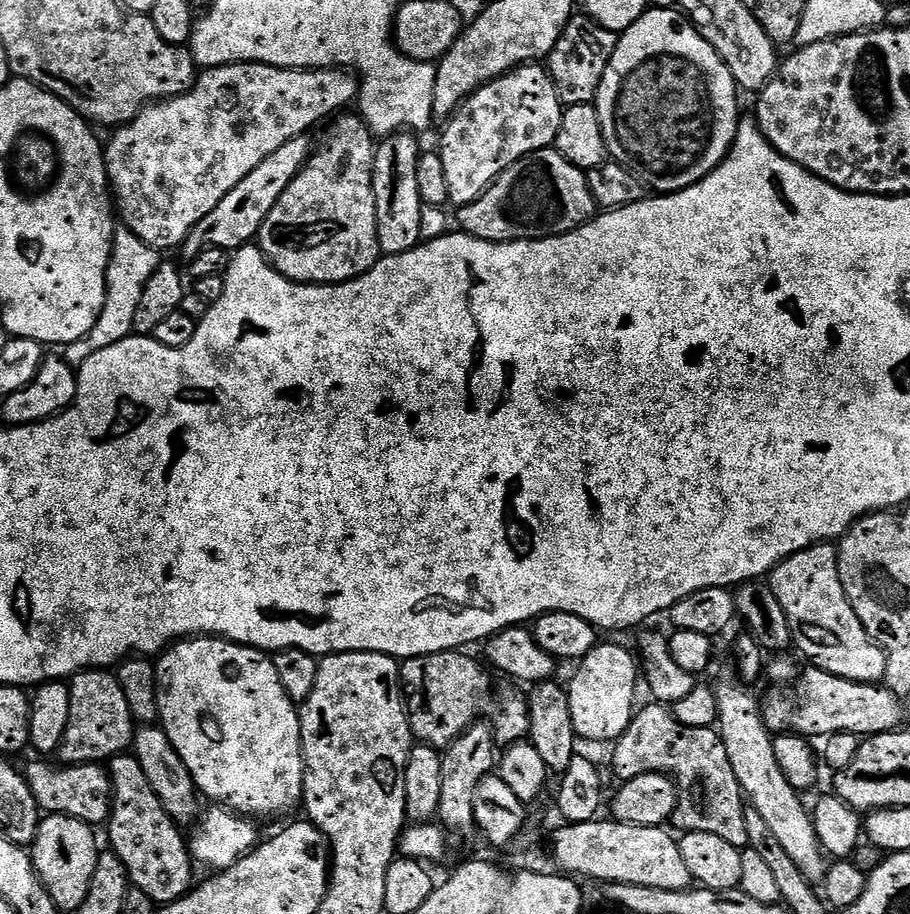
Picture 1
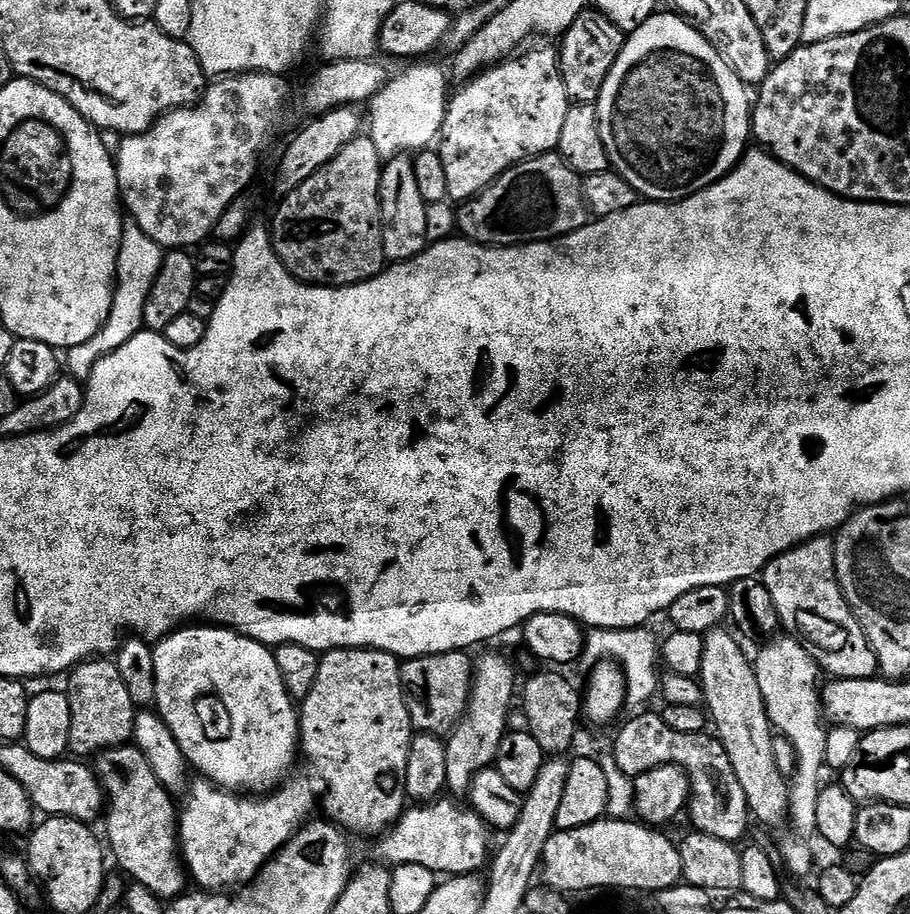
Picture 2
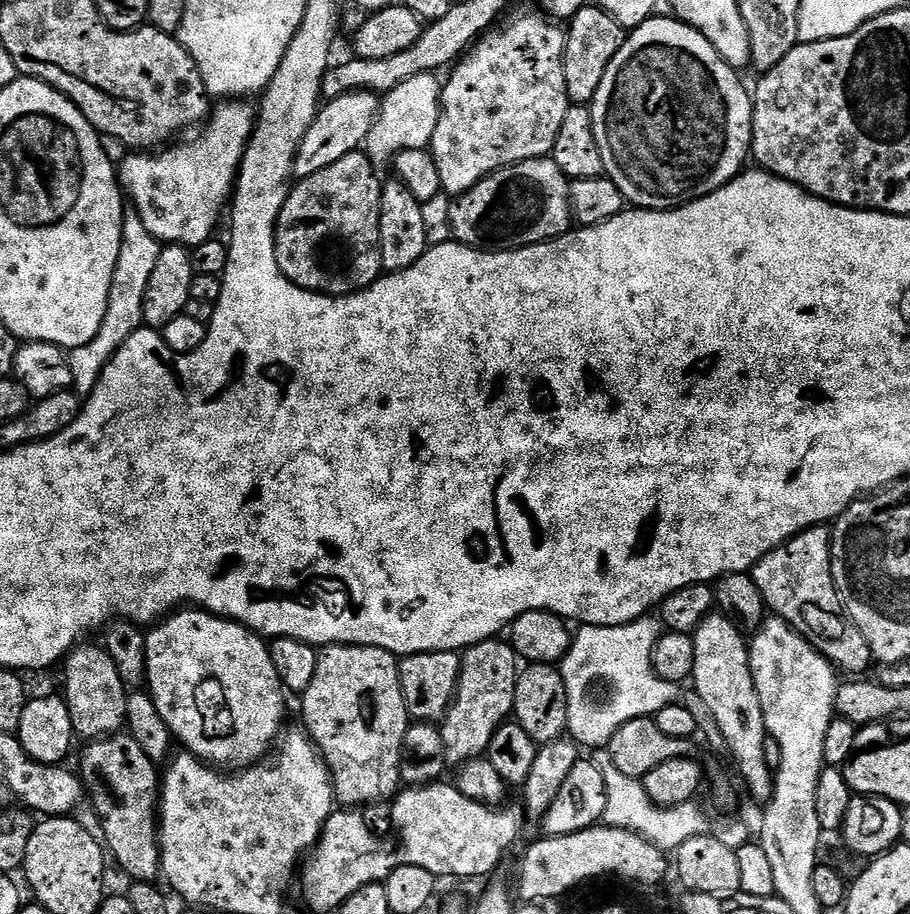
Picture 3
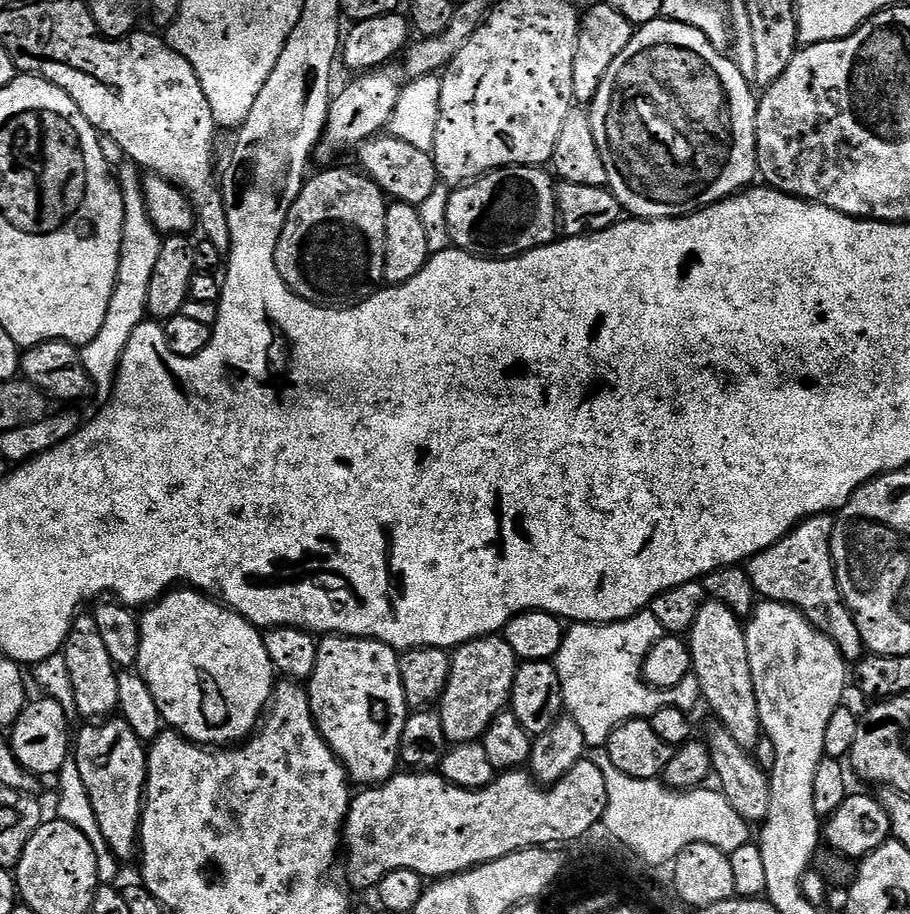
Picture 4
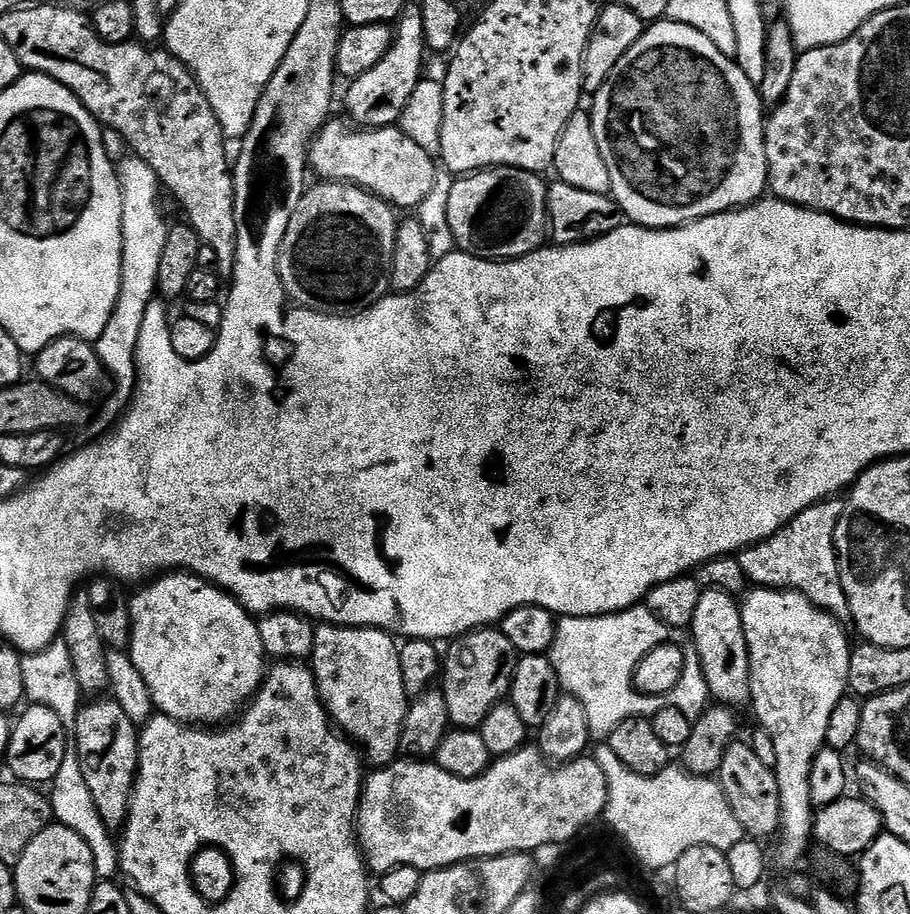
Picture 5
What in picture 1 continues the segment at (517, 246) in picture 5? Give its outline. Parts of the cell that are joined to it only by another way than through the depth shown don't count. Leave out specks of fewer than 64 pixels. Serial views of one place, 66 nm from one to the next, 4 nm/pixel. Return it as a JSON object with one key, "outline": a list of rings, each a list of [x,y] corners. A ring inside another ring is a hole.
{"outline":[[[555,146],[532,152],[514,162],[469,204],[459,205],[454,220],[459,231],[495,244],[509,244],[515,240],[541,240],[561,236],[581,228],[597,215],[598,205],[590,194],[585,169],[566,162]]]}

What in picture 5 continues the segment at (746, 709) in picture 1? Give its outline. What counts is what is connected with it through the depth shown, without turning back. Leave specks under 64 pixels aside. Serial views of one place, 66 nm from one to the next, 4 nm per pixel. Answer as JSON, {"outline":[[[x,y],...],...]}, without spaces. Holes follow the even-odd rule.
{"outline":[[[717,588],[704,591],[698,598],[698,610],[690,629],[691,643],[702,662],[702,674],[706,678],[709,697],[733,710],[747,705],[752,699],[750,658],[746,646],[746,634],[742,626],[742,614],[737,597]]]}

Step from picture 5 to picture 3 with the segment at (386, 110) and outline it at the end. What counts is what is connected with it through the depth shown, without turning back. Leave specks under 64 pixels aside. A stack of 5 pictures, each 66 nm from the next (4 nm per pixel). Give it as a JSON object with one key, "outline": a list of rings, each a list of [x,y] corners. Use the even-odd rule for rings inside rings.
{"outline":[[[351,92],[327,101],[317,111],[316,121],[306,130],[298,146],[292,163],[293,177],[297,181],[310,178],[310,174],[318,174],[318,170],[326,170],[326,166],[334,166],[338,158],[346,158],[346,154],[357,151],[367,141],[379,115],[380,100],[370,92]]]}

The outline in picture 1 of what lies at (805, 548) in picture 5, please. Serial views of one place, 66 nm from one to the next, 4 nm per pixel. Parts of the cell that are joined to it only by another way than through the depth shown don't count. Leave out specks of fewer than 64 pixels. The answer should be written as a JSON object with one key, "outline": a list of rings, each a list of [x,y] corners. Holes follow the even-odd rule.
{"outline":[[[835,543],[813,544],[790,559],[780,561],[772,569],[766,583],[774,590],[774,598],[782,602],[782,610],[786,610],[786,618],[792,627],[795,647],[800,647],[801,654],[808,662],[838,678],[846,678],[859,684],[880,684],[883,681],[888,656],[870,638],[866,626],[862,626],[858,614],[854,614],[854,606],[850,606],[846,598],[846,590],[840,581],[838,548]]]}

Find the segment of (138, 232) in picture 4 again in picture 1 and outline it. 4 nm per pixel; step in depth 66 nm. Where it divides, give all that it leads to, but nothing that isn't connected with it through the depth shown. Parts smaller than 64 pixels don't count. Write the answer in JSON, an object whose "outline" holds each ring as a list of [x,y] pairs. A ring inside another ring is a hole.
{"outline":[[[117,227],[116,237],[112,240],[112,257],[108,263],[108,293],[102,306],[102,314],[90,330],[78,342],[67,345],[62,355],[69,364],[78,366],[90,358],[90,354],[98,354],[98,350],[106,350],[106,346],[114,346],[128,336],[133,335],[134,309],[142,299],[142,290],[146,290],[146,282],[150,282],[150,274],[161,264],[157,249],[150,247],[142,238],[138,238],[129,228]]]}

